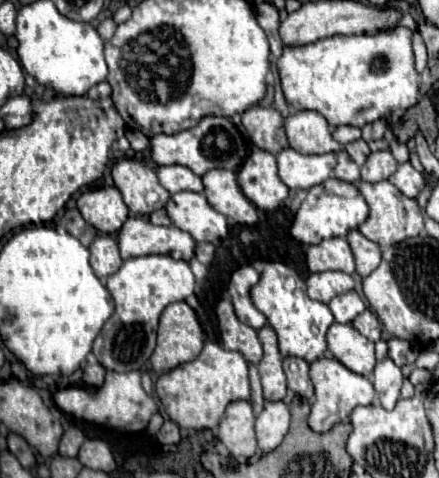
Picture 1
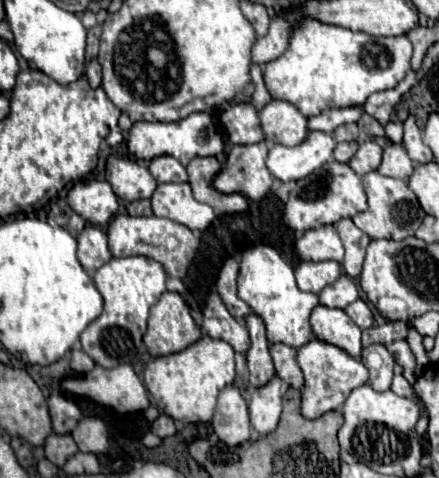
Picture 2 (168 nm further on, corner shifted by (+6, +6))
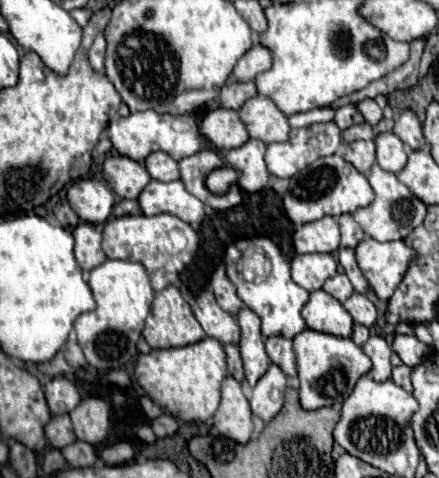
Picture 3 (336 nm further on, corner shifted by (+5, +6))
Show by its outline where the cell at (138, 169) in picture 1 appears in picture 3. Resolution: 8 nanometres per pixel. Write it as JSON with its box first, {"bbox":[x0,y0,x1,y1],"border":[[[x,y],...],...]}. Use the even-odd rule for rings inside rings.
{"bbox":[103,156,151,198],"border":[[[107,156],[103,162],[103,178],[121,198],[137,198],[149,184],[151,176],[145,166],[127,156]]]}

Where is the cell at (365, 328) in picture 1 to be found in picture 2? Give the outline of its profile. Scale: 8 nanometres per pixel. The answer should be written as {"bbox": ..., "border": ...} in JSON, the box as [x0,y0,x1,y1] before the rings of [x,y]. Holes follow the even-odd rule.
{"bbox":[344,300,374,330],"border":[[[356,300],[356,302],[352,302],[350,306],[346,306],[344,312],[356,322],[356,326],[358,326],[360,330],[370,328],[372,322],[374,322],[374,316],[372,316],[372,312],[370,312],[370,308],[368,308],[368,304],[366,304],[364,300]]]}

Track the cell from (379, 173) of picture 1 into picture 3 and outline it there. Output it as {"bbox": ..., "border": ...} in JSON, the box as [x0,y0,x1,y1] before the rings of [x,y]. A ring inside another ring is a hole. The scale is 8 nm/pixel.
{"bbox":[343,140,375,174],"border":[[[355,140],[345,146],[343,158],[353,164],[361,174],[367,174],[375,164],[375,142],[373,140]]]}

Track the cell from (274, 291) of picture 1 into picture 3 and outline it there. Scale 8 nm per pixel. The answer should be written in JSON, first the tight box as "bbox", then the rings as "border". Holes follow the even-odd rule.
{"bbox":[225,238,309,338],"border":[[[249,238],[241,240],[241,248],[231,244],[225,252],[227,276],[237,288],[243,304],[247,304],[261,318],[263,336],[285,336],[293,338],[305,330],[305,320],[301,318],[301,308],[309,300],[309,292],[297,286],[289,274],[289,262],[283,258],[279,248],[269,238]],[[241,270],[241,276],[239,276]]]}

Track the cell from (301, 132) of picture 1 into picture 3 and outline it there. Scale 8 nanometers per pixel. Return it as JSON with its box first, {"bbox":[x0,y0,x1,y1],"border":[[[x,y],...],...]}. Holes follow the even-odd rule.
{"bbox":[239,96,291,144],"border":[[[253,96],[239,108],[239,116],[251,138],[257,138],[265,144],[285,142],[289,138],[291,126],[287,124],[287,116],[279,112],[271,98]]]}

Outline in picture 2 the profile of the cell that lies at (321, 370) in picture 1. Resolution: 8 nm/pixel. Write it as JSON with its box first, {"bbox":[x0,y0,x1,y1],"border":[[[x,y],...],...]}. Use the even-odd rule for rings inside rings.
{"bbox":[298,338,368,420],"border":[[[316,338],[298,350],[298,364],[306,378],[302,388],[302,416],[310,420],[320,418],[330,410],[340,410],[344,400],[350,396],[350,392],[368,382],[368,370],[360,360]]]}

